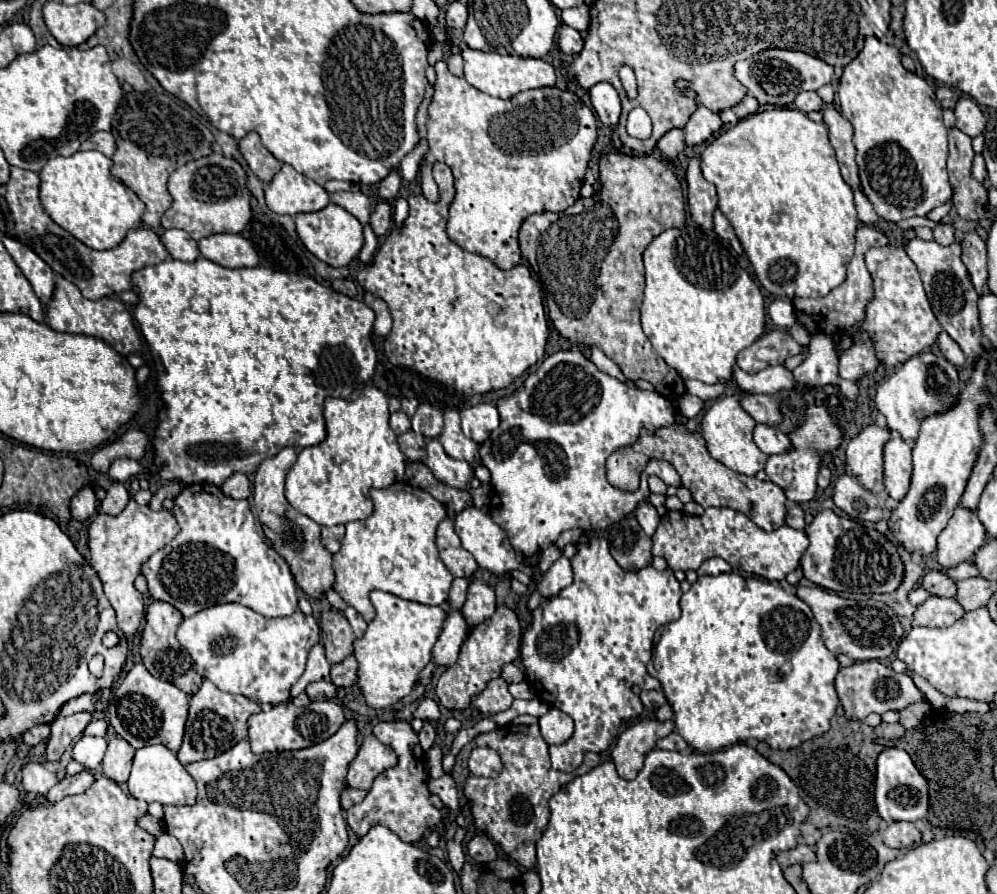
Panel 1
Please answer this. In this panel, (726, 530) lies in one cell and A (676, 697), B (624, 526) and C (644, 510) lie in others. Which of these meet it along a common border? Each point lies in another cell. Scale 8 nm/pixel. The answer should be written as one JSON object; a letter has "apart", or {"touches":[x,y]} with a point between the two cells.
{"A":{"touches":[757,576]},"B":{"touches":[652,546]},"C":{"touches":[657,526]}}

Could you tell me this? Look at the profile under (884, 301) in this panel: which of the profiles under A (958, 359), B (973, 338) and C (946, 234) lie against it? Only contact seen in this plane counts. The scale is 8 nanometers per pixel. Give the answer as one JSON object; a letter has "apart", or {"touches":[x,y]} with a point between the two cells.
{"A":{"touches":[937,337]},"B":{"touches":[923,288]},"C":"apart"}

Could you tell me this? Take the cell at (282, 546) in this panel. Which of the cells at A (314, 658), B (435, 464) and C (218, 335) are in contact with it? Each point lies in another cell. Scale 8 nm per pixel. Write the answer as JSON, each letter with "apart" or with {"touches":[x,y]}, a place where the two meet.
{"A":"apart","B":"apart","C":{"touches":[276,453]}}

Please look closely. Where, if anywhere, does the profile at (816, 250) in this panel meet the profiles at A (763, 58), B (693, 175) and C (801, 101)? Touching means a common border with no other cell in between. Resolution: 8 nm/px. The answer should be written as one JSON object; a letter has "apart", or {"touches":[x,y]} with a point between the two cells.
{"A":{"touches":[776,106]},"B":{"touches":[709,181]},"C":{"touches":[799,109]}}

